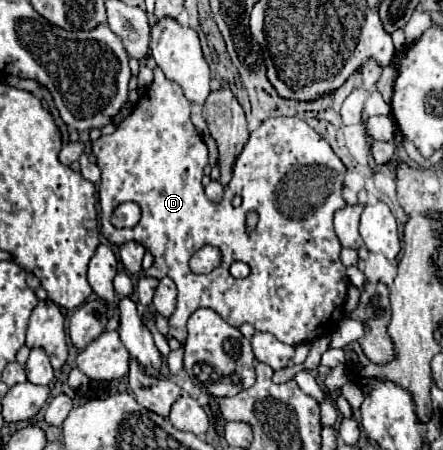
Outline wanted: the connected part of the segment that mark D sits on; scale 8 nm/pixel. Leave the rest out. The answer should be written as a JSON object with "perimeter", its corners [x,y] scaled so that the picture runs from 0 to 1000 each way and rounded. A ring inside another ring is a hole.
{"perimeter":[[[350,149],[345,162],[350,162],[350,176],[345,176],[345,184],[341,184],[341,193],[332,193],[327,207],[318,211],[318,220],[314,220],[305,247],[264,282],[264,291],[260,291],[255,300],[233,300],[223,313],[214,313],[214,318],[210,318],[210,340],[214,340],[219,367],[223,367],[223,376],[228,376],[228,407],[223,407],[221,413],[223,456],[228,456],[228,518],[237,522],[242,536],[251,536],[251,540],[260,540],[260,544],[278,544],[278,540],[287,540],[287,536],[309,536],[309,540],[318,540],[318,544],[323,544],[332,558],[341,558],[345,571],[350,571],[350,584],[341,589],[341,598],[336,598],[327,611],[341,611],[341,616],[368,616],[368,611],[377,611],[377,616],[386,616],[386,620],[395,624],[402,662],[395,696],[381,704],[381,744],[395,749],[404,762],[418,762],[418,753],[422,753],[422,709],[427,709],[445,687],[454,687],[454,682],[481,687],[503,713],[512,713],[512,718],[526,722],[526,727],[540,727],[544,718],[567,718],[580,736],[603,736],[603,740],[621,744],[630,758],[639,758],[639,762],[648,762],[648,767],[675,767],[675,762],[684,762],[684,758],[707,758],[707,753],[716,753],[720,744],[747,736],[747,731],[761,722],[761,713],[770,709],[770,700],[774,700],[774,673],[779,673],[779,660],[783,660],[779,589],[774,589],[770,576],[765,576],[770,540],[765,540],[765,531],[761,531],[761,522],[756,522],[756,513],[752,513],[752,473],[756,473],[765,460],[779,460],[779,447],[774,447],[774,438],[770,438],[774,389],[779,389],[779,380],[783,380],[779,367],[774,367],[774,362],[765,358],[765,349],[752,340],[752,331],[743,327],[743,318],[738,318],[716,291],[707,291],[684,264],[675,264],[675,260],[621,260],[621,264],[616,264],[616,260],[612,260],[612,264],[598,264],[598,269],[567,296],[558,322],[549,327],[544,344],[535,349],[526,398],[521,398],[517,411],[503,420],[503,442],[499,442],[499,451],[472,447],[467,433],[463,433],[458,407],[454,407],[454,398],[458,398],[458,371],[467,367],[467,327],[463,327],[463,318],[458,318],[449,291],[436,282],[436,273],[431,273],[431,264],[427,264],[427,256],[431,256],[431,233],[422,229],[422,220],[418,220],[418,211],[413,211],[413,198],[409,198],[400,184],[372,176],[372,167],[368,167],[368,158],[363,158],[359,149]],[[530,433],[544,438],[544,456],[540,456],[540,460],[526,456]],[[269,447],[300,447],[300,451],[309,451],[309,456],[318,460],[318,487],[314,487],[314,496],[309,496],[305,504],[264,509],[264,504],[251,500],[246,487],[251,487],[255,460],[273,456]],[[562,469],[580,469],[580,473],[585,473],[585,491],[580,491],[580,500],[576,500],[571,513],[558,513],[558,496],[553,496],[553,482],[558,482]],[[463,544],[481,544],[481,549],[490,549],[490,553],[499,558],[499,589],[494,589],[490,598],[481,598],[476,607],[440,611],[440,607],[427,598],[427,571],[431,571],[449,549],[463,549]],[[526,580],[549,580],[549,584],[558,584],[558,589],[567,593],[567,607],[562,607],[553,620],[530,620],[530,616],[521,616],[521,611],[517,611],[517,589],[521,589]]]}

